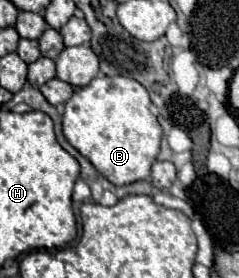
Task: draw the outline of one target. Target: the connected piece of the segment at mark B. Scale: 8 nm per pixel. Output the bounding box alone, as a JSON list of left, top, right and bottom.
[63,67,163,185]

